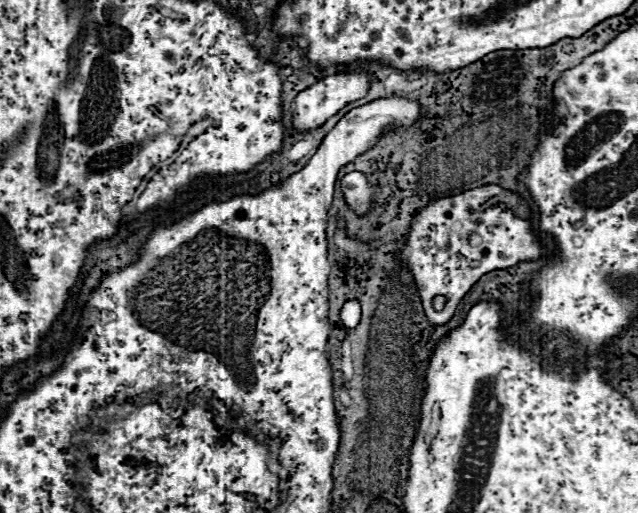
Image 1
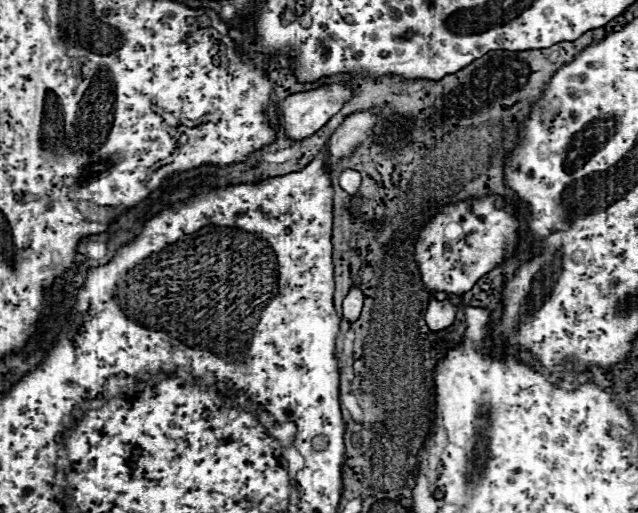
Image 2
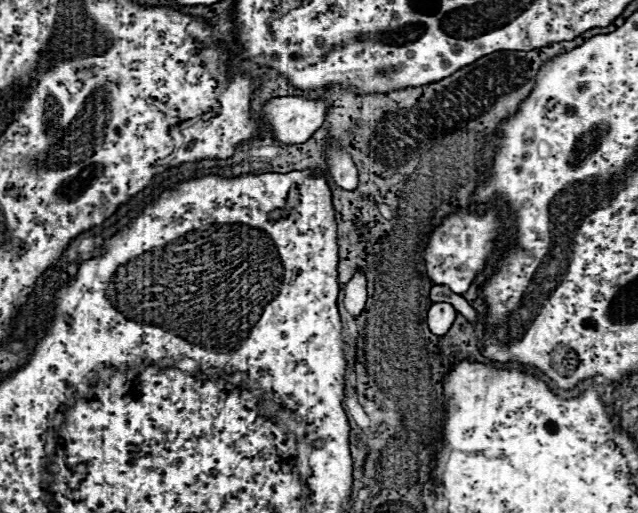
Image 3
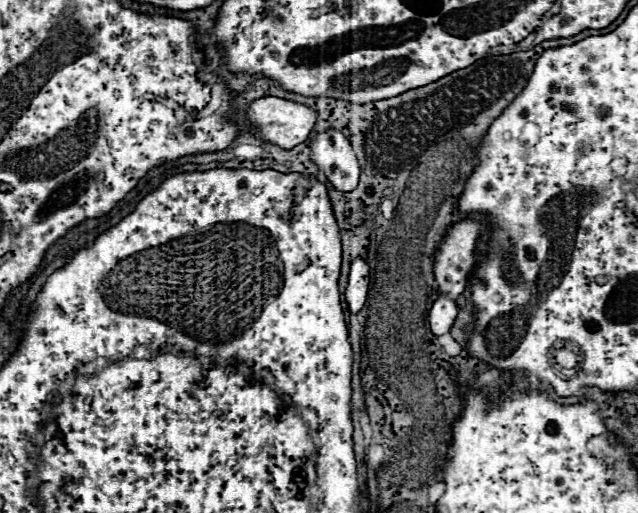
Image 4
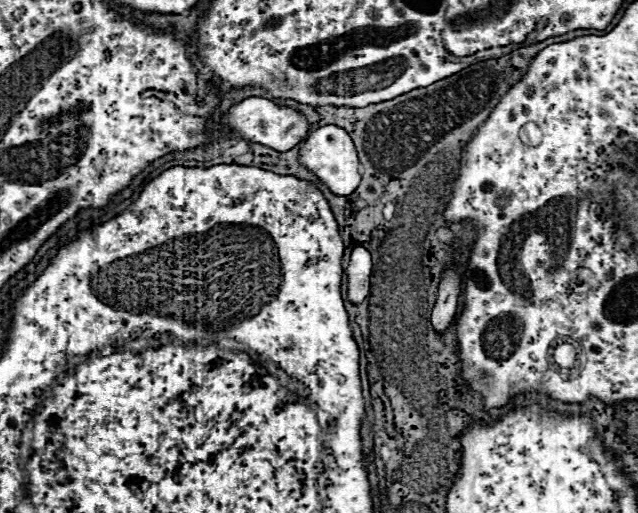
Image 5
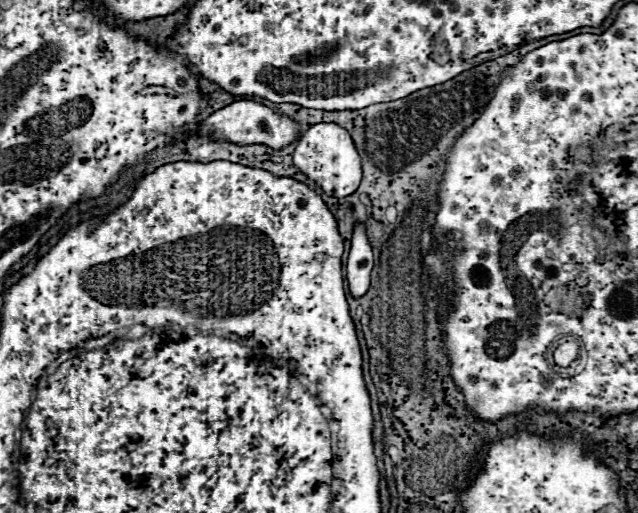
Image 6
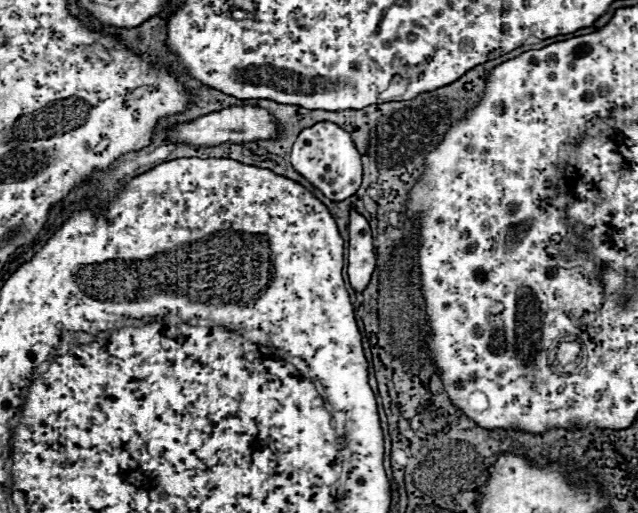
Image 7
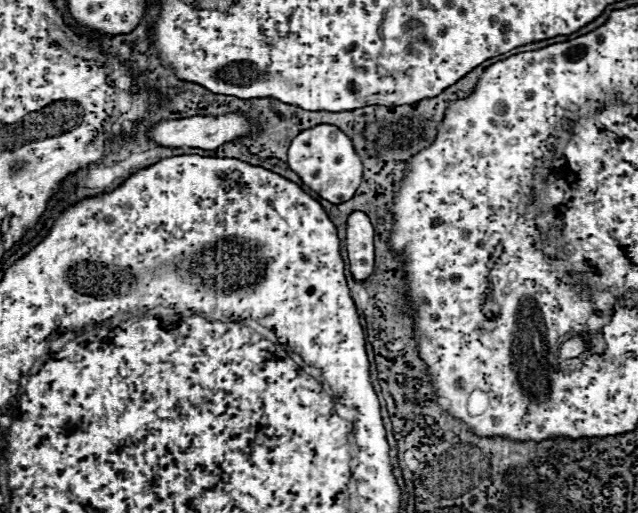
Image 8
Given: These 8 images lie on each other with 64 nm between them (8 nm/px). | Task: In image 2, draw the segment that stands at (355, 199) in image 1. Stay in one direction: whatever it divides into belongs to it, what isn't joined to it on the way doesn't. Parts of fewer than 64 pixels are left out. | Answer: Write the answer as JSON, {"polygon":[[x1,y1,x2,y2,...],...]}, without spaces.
{"polygon":[[344,170,344,172,340,174,338,182,340,182,342,190,346,190,346,192,352,194,352,196,356,196,358,190,360,190,360,184,362,184,362,176,360,176,360,172,356,172,356,170]]}

